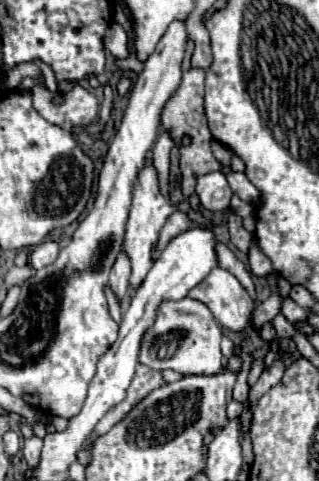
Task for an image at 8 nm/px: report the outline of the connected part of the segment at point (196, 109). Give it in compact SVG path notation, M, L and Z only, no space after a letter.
M190 68L184 72L180 86L176 88L176 92L168 98L168 102L164 104L162 110L162 130L170 134L174 144L182 144L182 138L190 138L190 144L180 146L180 170L182 170L182 194L184 200L188 200L194 194L196 188L196 180L208 172L216 172L222 166L218 164L218 160L214 158L212 150L210 150L210 142L212 142L212 134L208 130L206 124L206 116L204 116L204 70L202 68Z

